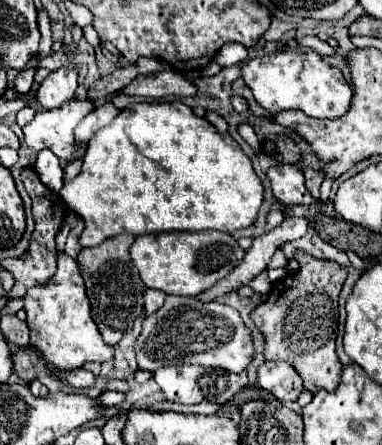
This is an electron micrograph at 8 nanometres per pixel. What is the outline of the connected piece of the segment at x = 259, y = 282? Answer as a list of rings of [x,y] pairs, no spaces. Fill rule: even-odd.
[[[264,270],[258,276],[253,278],[253,280],[249,280],[249,282],[247,282],[247,286],[249,286],[249,288],[253,288],[255,292],[259,292],[259,294],[267,294],[272,287],[272,283],[268,278],[267,270]]]

